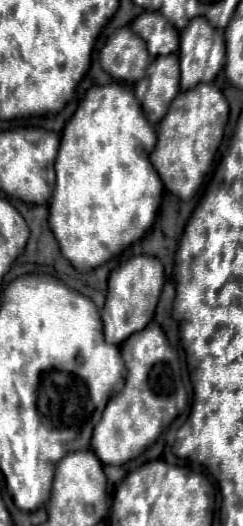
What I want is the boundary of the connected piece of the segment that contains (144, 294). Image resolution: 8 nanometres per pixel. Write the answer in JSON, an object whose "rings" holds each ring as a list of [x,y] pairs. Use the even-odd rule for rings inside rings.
{"rings":[[[134,256],[116,270],[112,270],[108,278],[106,304],[102,308],[104,336],[110,344],[122,344],[130,334],[144,330],[144,326],[152,320],[160,292],[164,286],[164,266],[156,256]]]}

